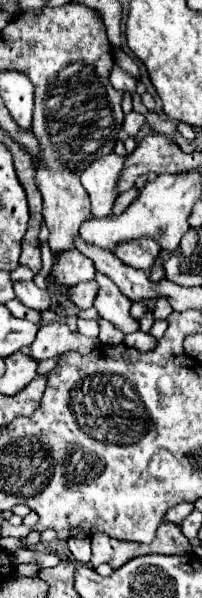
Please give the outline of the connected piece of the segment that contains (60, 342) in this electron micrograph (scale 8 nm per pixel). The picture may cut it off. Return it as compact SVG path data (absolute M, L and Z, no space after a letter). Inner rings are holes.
M50 322L50 324L40 326L36 340L30 346L28 356L40 362L40 360L56 358L68 350L75 350L86 355L98 344L101 344L98 338L89 338L70 332L70 328L64 322Z

